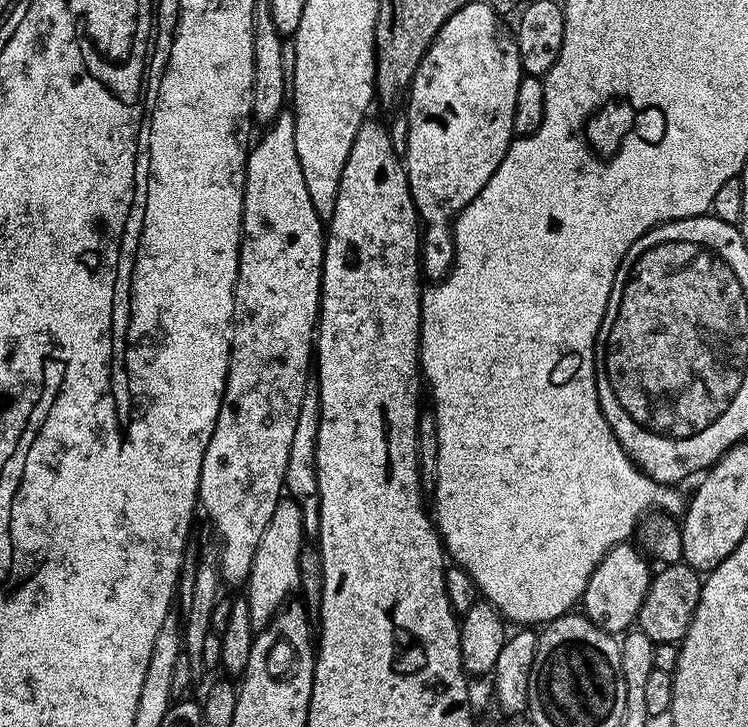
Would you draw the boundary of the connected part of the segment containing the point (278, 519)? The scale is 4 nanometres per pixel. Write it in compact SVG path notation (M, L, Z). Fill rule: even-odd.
M291 498L280 499L278 506L274 506L274 518L270 518L270 526L266 526L266 534L262 534L262 542L258 542L256 567L253 568L250 577L250 584L253 584L253 595L250 596L253 628L259 630L270 623L272 617L289 599L288 592L297 591L298 558L300 549L305 543L303 518L300 516L299 505Z

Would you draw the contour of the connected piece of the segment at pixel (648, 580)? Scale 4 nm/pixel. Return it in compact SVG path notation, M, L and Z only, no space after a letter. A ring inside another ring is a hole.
M635 543L615 544L594 570L584 591L582 608L588 619L600 625L606 632L627 633L636 624L636 615L652 584L654 568L648 563L649 557Z

